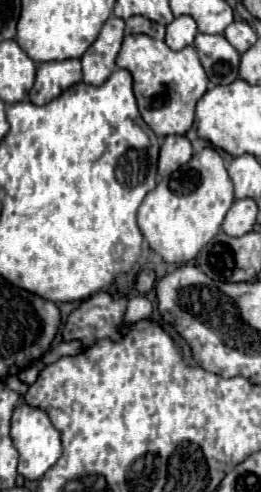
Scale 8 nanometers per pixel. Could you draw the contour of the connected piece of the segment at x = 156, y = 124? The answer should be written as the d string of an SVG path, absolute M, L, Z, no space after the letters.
M147 34L125 36L117 66L125 68L133 76L133 92L139 104L139 112L147 126L161 138L169 134L187 134L195 120L195 106L207 92L207 74L199 62L197 50L187 46L183 50L171 50L163 40L149 38Z

